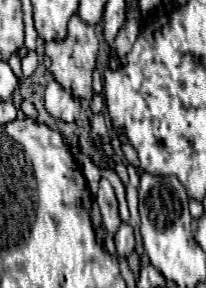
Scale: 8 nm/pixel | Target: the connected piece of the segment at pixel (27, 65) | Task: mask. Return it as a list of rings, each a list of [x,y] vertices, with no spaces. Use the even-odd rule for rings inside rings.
[[[35,51],[28,52],[26,57],[24,57],[21,60],[22,72],[24,75],[26,75],[26,77],[30,77],[30,75],[34,73],[34,71],[37,68],[37,65],[38,65],[38,58]]]

